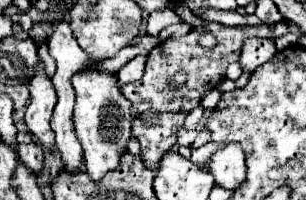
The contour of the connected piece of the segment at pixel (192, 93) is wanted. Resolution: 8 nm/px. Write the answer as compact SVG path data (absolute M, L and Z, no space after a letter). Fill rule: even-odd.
M208 23L206 27L196 27L192 33L188 33L182 39L166 39L158 45L152 55L148 55L144 77L136 83L122 85L122 95L132 103L132 135L140 143L140 157L148 169L156 169L160 159L170 151L170 147L176 143L178 129L184 127L186 115L200 103L200 99L216 87L226 77L226 67L234 61L238 61L242 43L246 37L270 37L270 27L224 27L220 23ZM204 33L212 33L216 37L216 45L212 49L206 49L198 43L198 37ZM166 47L166 51L162 51ZM176 73L186 73L186 83L176 87L172 85L172 77Z

